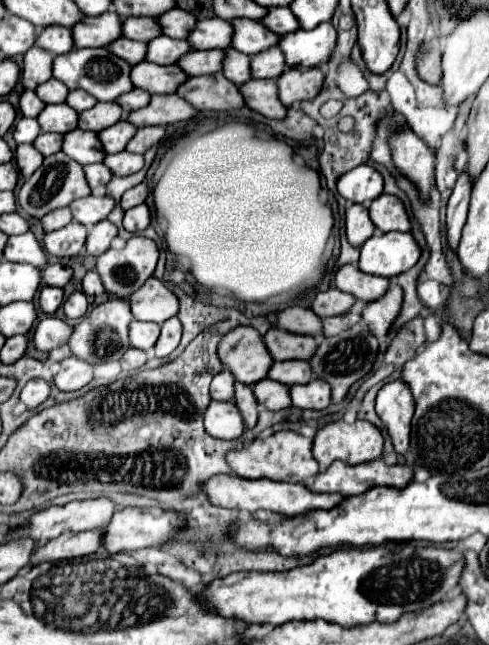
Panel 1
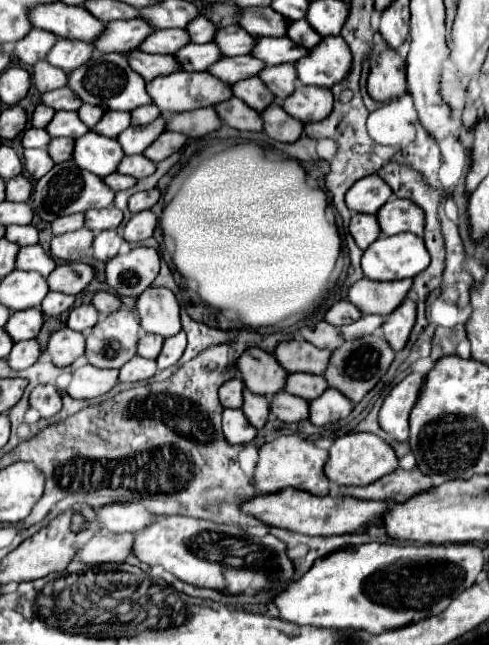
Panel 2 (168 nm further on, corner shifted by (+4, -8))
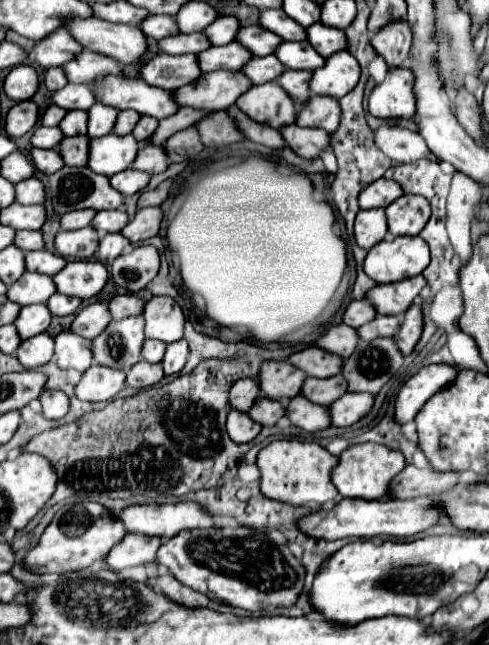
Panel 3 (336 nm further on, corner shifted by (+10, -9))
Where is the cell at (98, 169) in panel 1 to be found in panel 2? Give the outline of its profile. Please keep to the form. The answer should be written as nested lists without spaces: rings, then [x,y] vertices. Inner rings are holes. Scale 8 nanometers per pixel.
[[[108,174],[108,176],[102,178],[102,180],[104,180],[104,184],[110,186],[110,190],[114,190],[114,192],[126,190],[126,188],[130,188],[130,186],[136,184],[134,178],[128,178],[128,176],[124,176],[124,174]]]

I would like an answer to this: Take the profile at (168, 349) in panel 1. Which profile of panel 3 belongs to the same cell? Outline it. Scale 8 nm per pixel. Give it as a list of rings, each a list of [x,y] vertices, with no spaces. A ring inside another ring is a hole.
[[[184,339],[168,345],[166,349],[166,355],[164,355],[164,373],[166,375],[176,375],[182,371],[184,363],[186,363],[186,357],[188,357],[188,343]]]

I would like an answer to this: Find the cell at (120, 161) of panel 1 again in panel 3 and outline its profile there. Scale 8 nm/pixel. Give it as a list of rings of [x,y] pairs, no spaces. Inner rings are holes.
[[[146,143],[144,147],[140,147],[140,153],[138,153],[132,167],[138,171],[146,171],[146,173],[154,175],[154,173],[166,171],[168,165],[170,165],[170,161],[168,161],[168,155],[164,151],[164,145]]]

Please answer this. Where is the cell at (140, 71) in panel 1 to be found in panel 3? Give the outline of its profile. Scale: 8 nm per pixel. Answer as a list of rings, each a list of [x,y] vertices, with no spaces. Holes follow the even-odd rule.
[[[212,71],[204,73],[196,83],[188,83],[174,91],[176,101],[182,107],[224,111],[236,103],[236,99],[248,91],[252,83],[244,73],[232,71]]]

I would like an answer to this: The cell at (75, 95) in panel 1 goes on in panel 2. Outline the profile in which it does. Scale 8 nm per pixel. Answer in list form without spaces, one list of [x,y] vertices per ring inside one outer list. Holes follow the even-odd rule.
[[[84,104],[84,106],[80,106],[78,108],[78,116],[80,116],[80,120],[88,126],[88,128],[92,128],[94,126],[94,122],[98,122],[100,118],[102,118],[102,108],[100,106],[90,106],[90,104]]]

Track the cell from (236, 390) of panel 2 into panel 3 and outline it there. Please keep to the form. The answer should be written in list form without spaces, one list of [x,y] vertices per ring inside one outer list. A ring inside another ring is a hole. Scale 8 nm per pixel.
[[[238,379],[230,389],[230,405],[242,413],[246,413],[260,397],[260,383],[254,379]]]

